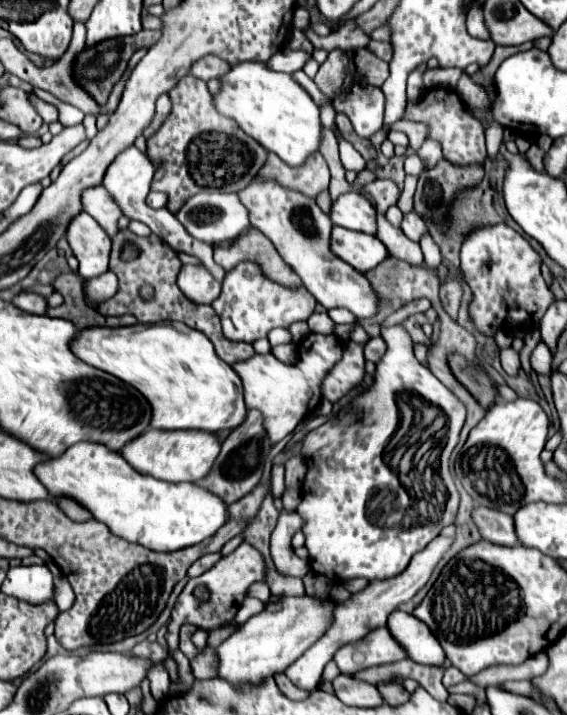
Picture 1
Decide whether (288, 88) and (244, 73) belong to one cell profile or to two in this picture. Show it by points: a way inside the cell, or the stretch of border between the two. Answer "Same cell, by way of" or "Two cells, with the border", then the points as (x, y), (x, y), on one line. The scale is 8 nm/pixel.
Same cell, by way of (282, 87)

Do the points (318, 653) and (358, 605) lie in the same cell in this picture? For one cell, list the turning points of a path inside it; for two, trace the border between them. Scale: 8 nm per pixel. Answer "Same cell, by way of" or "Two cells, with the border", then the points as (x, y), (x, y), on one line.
Same cell, by way of (336, 629)

